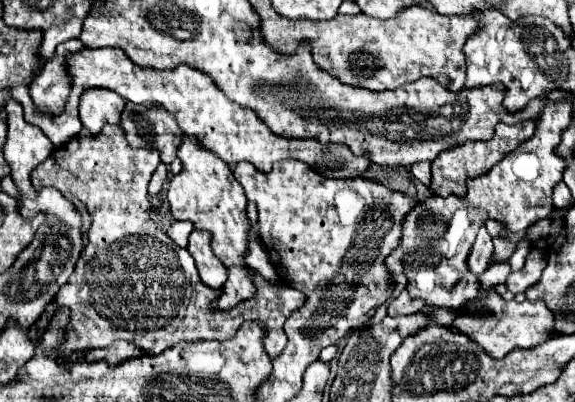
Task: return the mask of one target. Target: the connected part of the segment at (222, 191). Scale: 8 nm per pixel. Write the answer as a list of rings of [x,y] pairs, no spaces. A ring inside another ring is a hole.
[[[186,137],[182,141],[178,157],[182,159],[184,169],[170,181],[166,195],[172,207],[170,211],[176,221],[190,219],[196,229],[206,229],[214,235],[212,249],[214,255],[228,267],[228,281],[224,283],[218,299],[210,303],[210,309],[228,311],[238,303],[252,299],[256,295],[254,271],[248,267],[244,259],[248,253],[248,237],[250,237],[250,219],[246,217],[248,199],[242,191],[242,185],[234,179],[232,169],[226,163],[222,163],[216,155],[210,155],[210,151],[202,151],[202,147],[196,147],[194,137]]]

